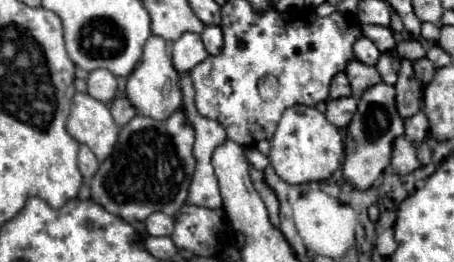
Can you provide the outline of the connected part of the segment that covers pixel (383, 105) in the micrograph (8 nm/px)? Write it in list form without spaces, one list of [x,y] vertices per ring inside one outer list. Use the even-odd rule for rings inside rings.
[[[376,84],[368,88],[358,102],[358,110],[348,124],[346,134],[346,160],[344,160],[344,180],[360,190],[368,190],[376,178],[384,172],[392,158],[392,144],[404,134],[404,120],[396,110],[396,90],[390,84]]]

